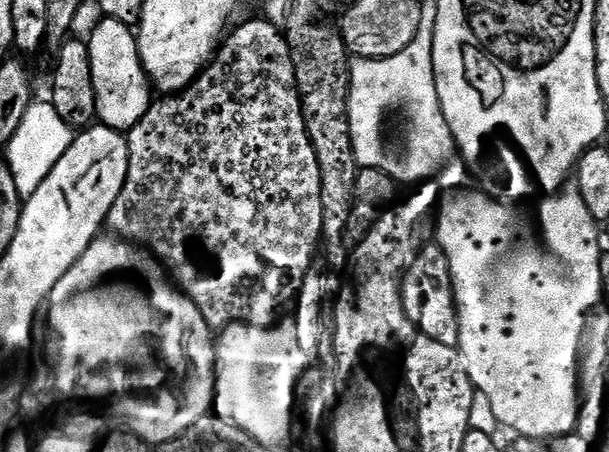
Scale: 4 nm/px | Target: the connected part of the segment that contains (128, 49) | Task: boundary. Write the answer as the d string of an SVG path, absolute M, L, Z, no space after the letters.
M101 19L101 24L92 32L92 37L87 37L86 43L90 50L90 74L94 74L94 94L96 95L96 120L103 127L113 128L115 132L127 133L141 118L148 113L148 108L154 102L154 89L148 79L148 71L142 66L142 58L140 57L140 47L136 41L137 33L133 31L129 25L118 22L117 20Z

